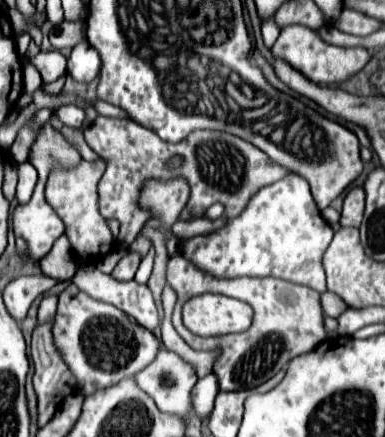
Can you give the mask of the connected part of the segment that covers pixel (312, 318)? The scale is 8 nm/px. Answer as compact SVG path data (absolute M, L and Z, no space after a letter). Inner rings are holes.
M171 256L167 262L167 282L177 292L177 304L173 310L173 324L181 338L193 350L219 350L219 356L213 364L213 374L217 376L219 390L249 390L273 378L279 370L287 366L287 362L299 354L307 354L315 350L325 338L323 326L323 308L319 302L319 292L299 286L281 278L233 278L233 280L217 280L189 264L183 256ZM197 294L223 294L231 298L241 298L253 310L253 324L247 332L241 334L225 334L217 338L201 338L191 334L181 322L181 306L197 296Z

